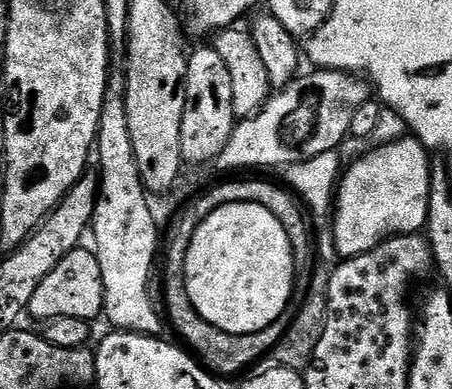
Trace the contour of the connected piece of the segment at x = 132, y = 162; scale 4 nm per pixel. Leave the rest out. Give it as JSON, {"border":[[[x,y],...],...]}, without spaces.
{"border":[[[120,69],[111,70],[107,76],[105,103],[98,126],[96,163],[97,159],[102,166],[102,175],[98,204],[94,206],[92,250],[100,261],[104,281],[104,319],[111,323],[111,328],[120,331],[161,336],[162,319],[150,300],[150,274],[154,271],[154,258],[160,255],[160,227],[158,231],[148,192],[137,167],[136,152],[128,131],[126,74]]]}

